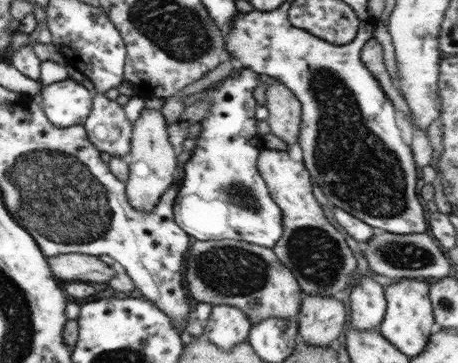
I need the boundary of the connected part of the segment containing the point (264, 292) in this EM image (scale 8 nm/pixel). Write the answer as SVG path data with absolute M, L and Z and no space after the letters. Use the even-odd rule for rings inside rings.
M231 239L215 241L193 240L186 255L185 264L185 289L187 289L189 296L195 302L208 303L212 306L230 305L238 307L253 324L262 322L263 319L270 317L295 319L298 315L304 293L297 284L293 273L281 263L281 260L277 259L273 249Z

